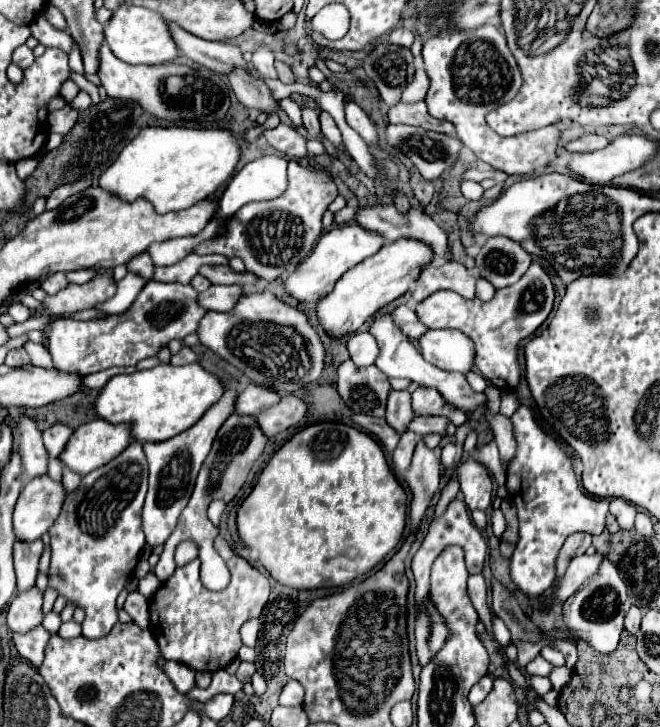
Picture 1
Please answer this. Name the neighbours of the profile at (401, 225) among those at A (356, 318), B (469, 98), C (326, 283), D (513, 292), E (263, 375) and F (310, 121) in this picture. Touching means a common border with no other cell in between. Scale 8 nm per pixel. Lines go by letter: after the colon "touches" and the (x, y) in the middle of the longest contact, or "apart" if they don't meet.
A: touches (420, 240)
B: apart
C: touches (370, 230)
D: apart
E: apart
F: apart

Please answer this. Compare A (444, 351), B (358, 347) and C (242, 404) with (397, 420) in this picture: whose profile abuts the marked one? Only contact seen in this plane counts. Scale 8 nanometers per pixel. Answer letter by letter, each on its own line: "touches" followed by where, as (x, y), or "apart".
A: apart
B: apart
C: apart

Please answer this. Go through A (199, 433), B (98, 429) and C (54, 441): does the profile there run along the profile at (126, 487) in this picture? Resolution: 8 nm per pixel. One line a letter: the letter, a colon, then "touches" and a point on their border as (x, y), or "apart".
A: touches (146, 493)
B: touches (109, 460)
C: apart

